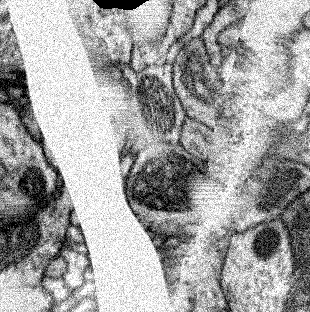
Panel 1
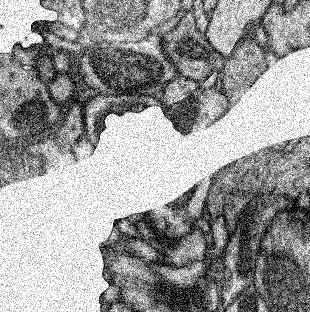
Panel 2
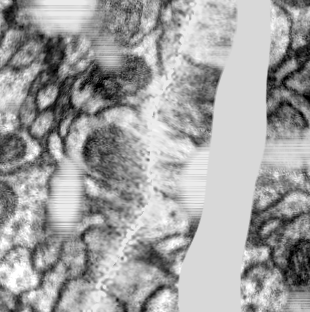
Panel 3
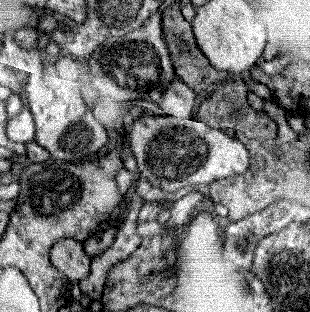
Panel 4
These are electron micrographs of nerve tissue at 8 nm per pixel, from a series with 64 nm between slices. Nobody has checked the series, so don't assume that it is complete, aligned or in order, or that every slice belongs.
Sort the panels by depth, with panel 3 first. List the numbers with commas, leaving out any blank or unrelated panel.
3, 4, 2, 1

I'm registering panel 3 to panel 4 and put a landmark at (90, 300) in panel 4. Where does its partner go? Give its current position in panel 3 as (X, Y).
(43, 309)

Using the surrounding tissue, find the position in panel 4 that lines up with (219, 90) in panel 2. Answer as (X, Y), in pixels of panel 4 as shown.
(233, 137)

